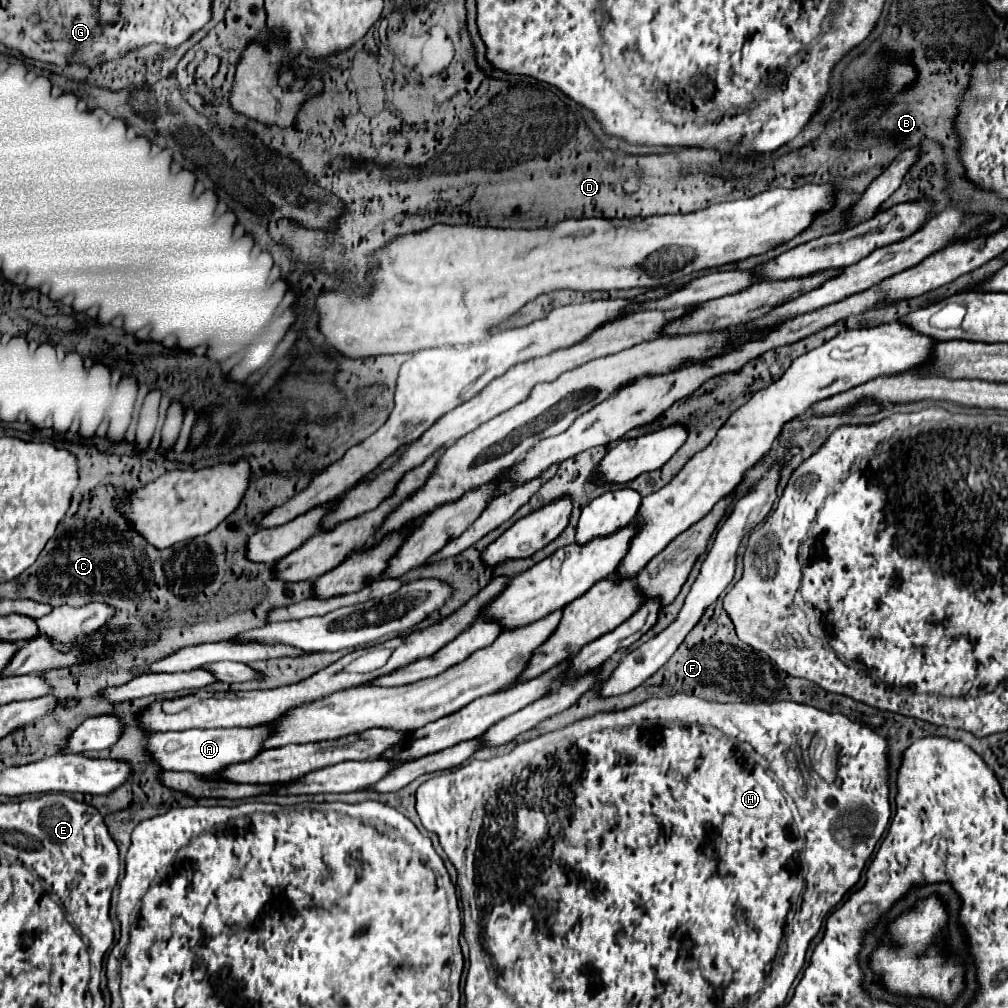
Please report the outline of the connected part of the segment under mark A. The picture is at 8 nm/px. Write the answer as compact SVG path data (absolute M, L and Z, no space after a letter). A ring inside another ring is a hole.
M262 725L250 729L188 729L178 733L154 733L146 739L146 753L150 755L152 763L160 767L160 771L188 771L196 775L208 775L258 755L266 735L268 729Z

